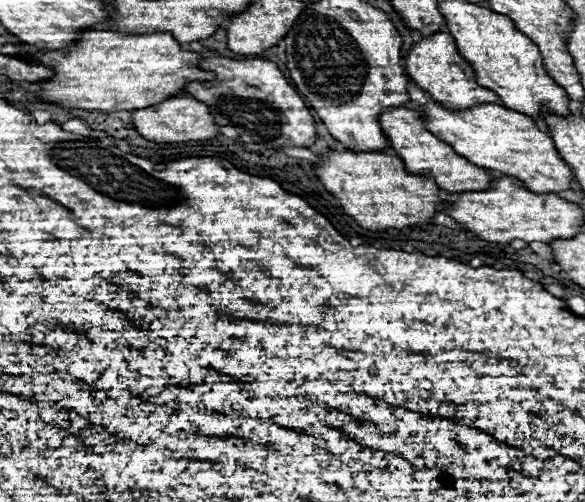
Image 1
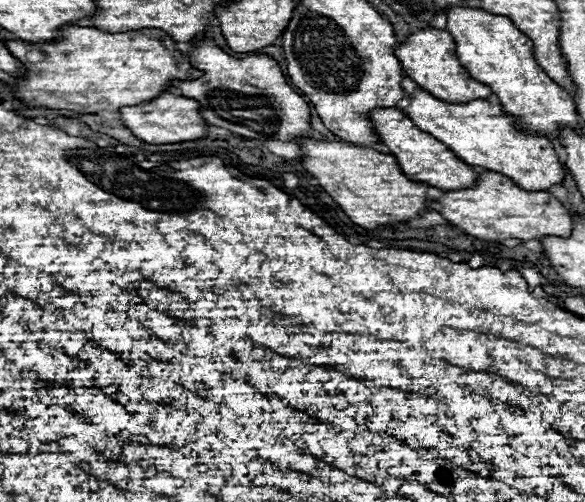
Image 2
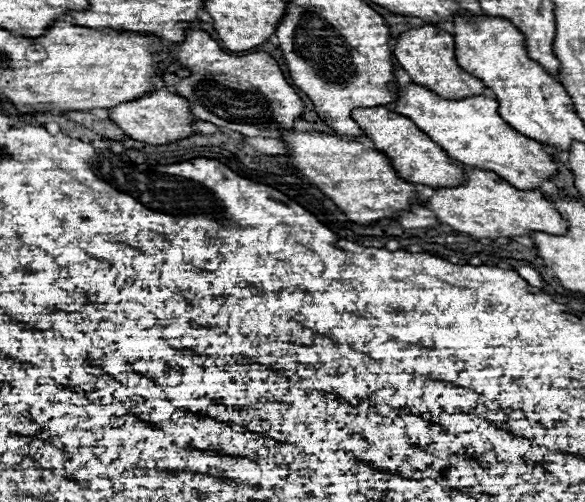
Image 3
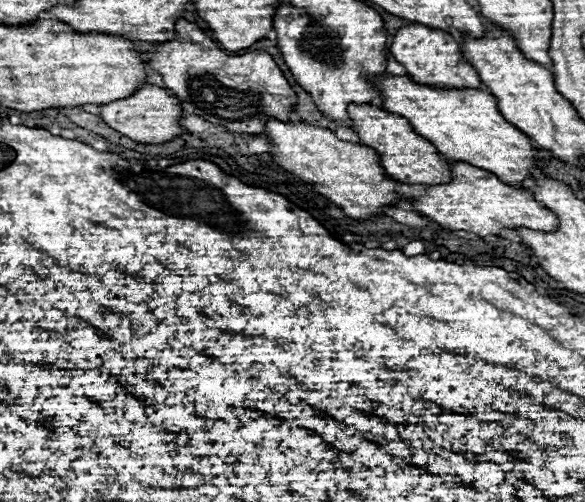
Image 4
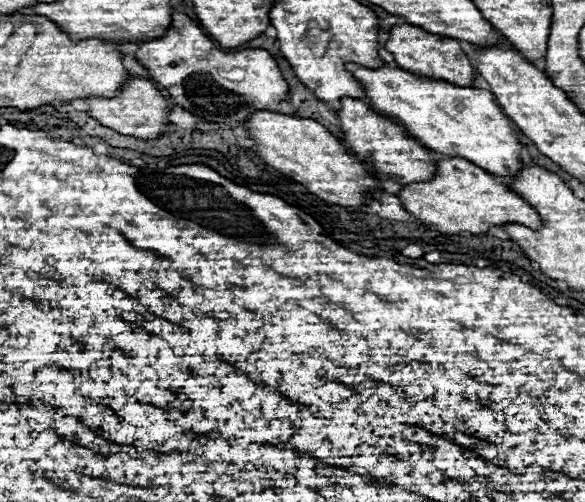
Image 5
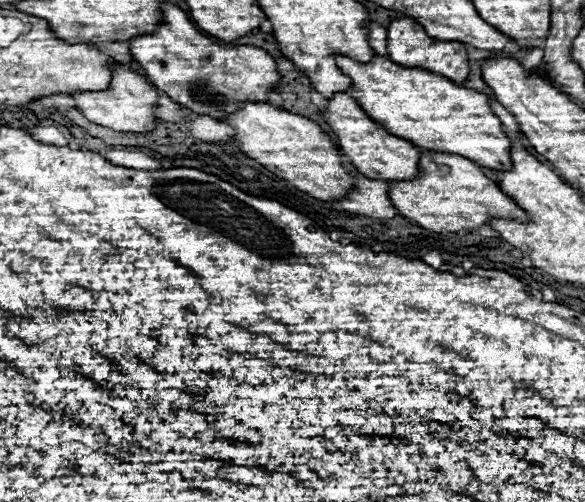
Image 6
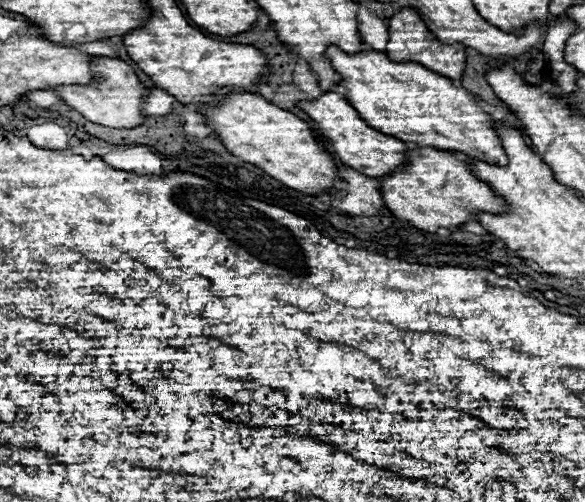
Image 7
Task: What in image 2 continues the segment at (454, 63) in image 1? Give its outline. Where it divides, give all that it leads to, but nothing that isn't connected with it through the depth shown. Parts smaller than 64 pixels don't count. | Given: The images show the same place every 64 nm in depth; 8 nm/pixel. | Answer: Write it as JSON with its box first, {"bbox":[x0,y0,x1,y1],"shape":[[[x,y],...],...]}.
{"bbox":[394,28,492,104],"shape":[[[424,28],[420,32],[410,34],[408,40],[394,50],[394,54],[400,60],[404,74],[410,76],[420,88],[428,90],[432,96],[436,96],[440,100],[462,104],[462,102],[468,102],[474,98],[488,98],[492,94],[492,90],[488,86],[476,82],[474,78],[470,78],[470,74],[460,66],[454,48],[456,48],[456,44],[454,44],[454,38],[450,36],[450,32],[438,30],[438,28]]]}

